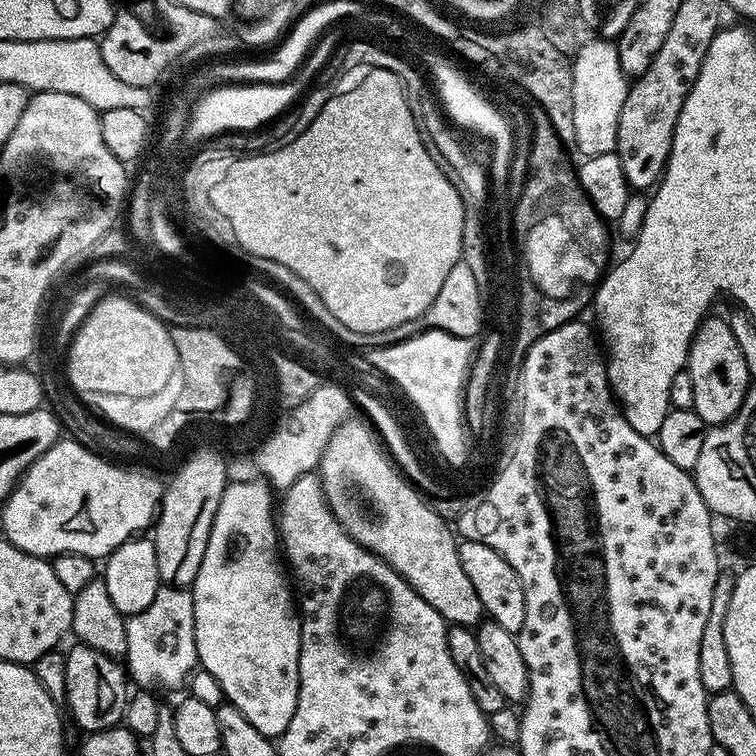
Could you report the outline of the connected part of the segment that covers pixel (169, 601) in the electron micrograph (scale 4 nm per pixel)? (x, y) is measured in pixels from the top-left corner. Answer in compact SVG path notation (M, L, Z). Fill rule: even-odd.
M161 586L154 602L126 619L126 671L137 685L149 689L176 688L197 671L194 602L187 588Z

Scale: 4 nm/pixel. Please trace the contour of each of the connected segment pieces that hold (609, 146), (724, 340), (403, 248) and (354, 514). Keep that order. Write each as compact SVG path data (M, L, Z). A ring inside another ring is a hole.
M592 38L589 44L588 41L581 43L574 53L570 67L574 82L575 151L580 151L579 155L584 158L615 152L618 138L618 114L622 114L622 102L626 102L626 94L630 87L629 81L621 73L615 43L608 38Z
M712 314L702 321L688 351L686 370L690 374L690 382L694 382L692 411L702 418L705 426L724 424L738 414L750 387L750 377L746 358L742 358L742 350L738 350L738 342L727 319L720 317L719 320L716 314Z
M373 71L372 75L363 79L361 85L354 86L353 91L337 97L329 96L318 118L314 118L314 122L310 122L310 126L288 146L273 152L257 151L258 159L255 162L248 159L246 163L240 164L238 170L233 170L222 178L223 186L216 188L216 209L223 212L227 220L232 220L232 236L240 236L241 242L248 244L244 252L249 256L270 258L270 262L282 262L286 270L298 272L324 298L326 310L330 310L334 318L338 318L338 322L342 322L347 328L392 330L394 326L402 326L404 320L418 318L426 310L426 306L434 302L438 288L442 286L442 282L446 282L446 272L455 264L461 263L464 220L461 189L453 183L450 176L448 181L447 174L443 172L445 169L436 164L427 153L404 87L401 81L393 81L392 76Z
M349 418L337 426L320 459L318 475L330 510L336 515L341 526L363 548L370 549L374 555L384 559L418 595L426 598L426 602L430 602L430 606L438 610L444 621L452 626L472 628L485 619L484 607L482 602L478 602L474 585L471 584L470 578L466 578L462 562L458 562L458 540L454 532L452 537L452 532L448 529L451 528L449 521L434 512L416 485L397 467L383 440L367 419Z

